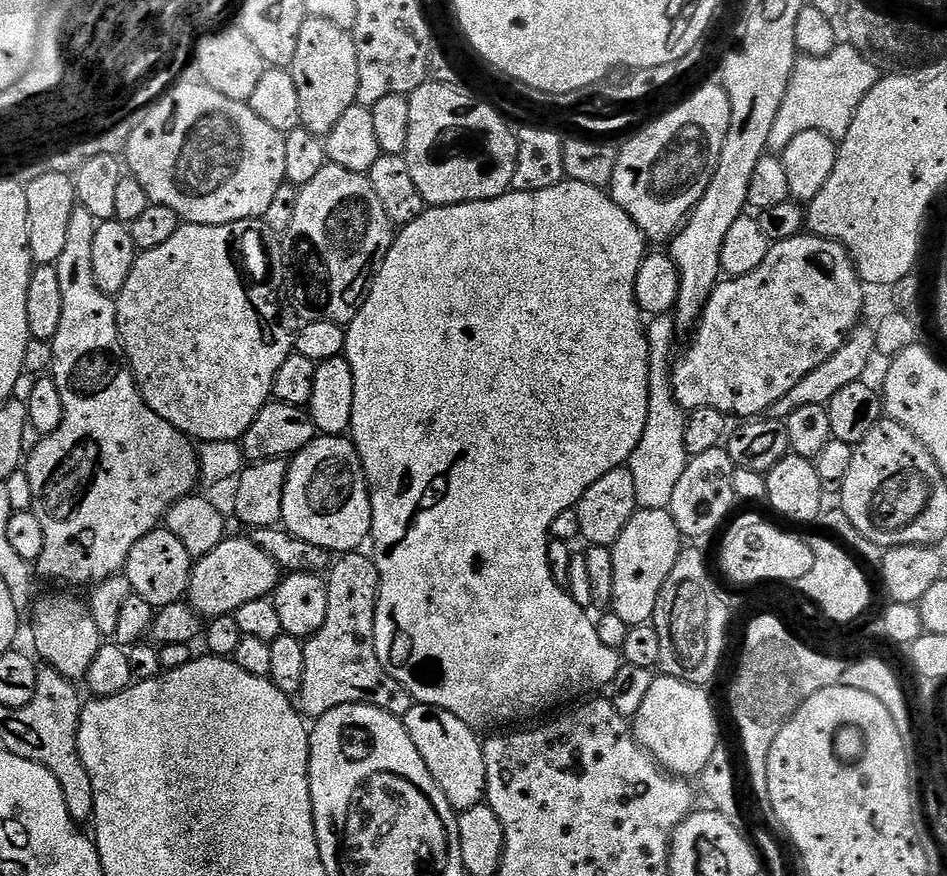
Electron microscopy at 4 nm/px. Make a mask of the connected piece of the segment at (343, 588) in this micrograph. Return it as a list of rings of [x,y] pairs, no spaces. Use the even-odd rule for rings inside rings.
[[[341,555],[326,576],[326,622],[322,622],[314,635],[307,637],[304,645],[306,671],[302,674],[298,708],[308,718],[325,716],[343,704],[372,704],[403,718],[414,703],[408,691],[385,670],[382,662],[378,662],[374,618],[380,579],[375,563],[367,555],[360,555]]]

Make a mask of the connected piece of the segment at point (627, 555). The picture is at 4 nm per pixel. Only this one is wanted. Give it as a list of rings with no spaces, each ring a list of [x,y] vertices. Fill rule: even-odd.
[[[640,510],[630,518],[626,530],[611,545],[612,553],[612,602],[611,611],[629,626],[651,621],[658,594],[670,578],[670,570],[680,561],[682,537],[672,521],[671,511]],[[681,544],[681,545],[680,545]]]

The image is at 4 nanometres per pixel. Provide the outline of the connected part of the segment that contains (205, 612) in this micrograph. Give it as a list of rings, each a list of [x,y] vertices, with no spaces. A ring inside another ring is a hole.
[[[225,539],[224,543],[219,544],[213,552],[195,561],[186,600],[192,605],[197,616],[201,618],[230,616],[242,606],[271,597],[275,593],[278,587],[276,560],[247,539],[244,540]]]

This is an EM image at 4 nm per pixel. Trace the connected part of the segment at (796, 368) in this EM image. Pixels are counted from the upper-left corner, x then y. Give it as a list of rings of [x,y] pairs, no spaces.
[[[836,250],[832,252],[788,252],[785,256],[776,256],[766,258],[758,270],[750,273],[743,278],[730,278],[725,282],[717,283],[716,288],[712,291],[710,302],[702,314],[700,323],[691,337],[692,345],[688,348],[688,353],[684,357],[675,361],[672,370],[672,390],[676,396],[677,402],[685,413],[691,414],[698,412],[703,408],[716,410],[724,413],[725,417],[748,416],[744,418],[760,418],[765,415],[779,400],[790,394],[796,386],[812,373],[818,370],[818,366],[828,363],[828,360],[836,353],[837,350],[848,341],[848,337],[857,331],[860,320],[860,311],[866,308],[866,292],[862,287],[862,281],[856,275],[856,268],[853,267],[851,259],[843,251]]]

